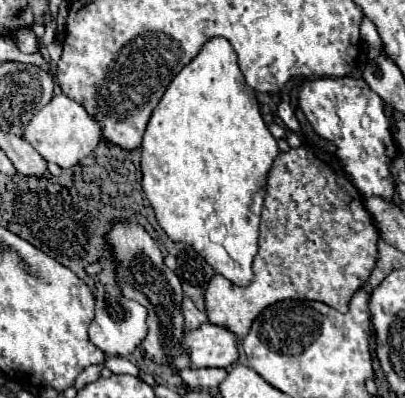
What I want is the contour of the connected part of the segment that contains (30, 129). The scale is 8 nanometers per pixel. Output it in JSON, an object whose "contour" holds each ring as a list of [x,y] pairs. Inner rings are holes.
{"contour":[[[65,94],[53,96],[53,100],[35,114],[35,118],[25,128],[25,138],[31,142],[31,146],[49,162],[59,164],[61,168],[71,168],[85,156],[89,156],[99,142],[103,140],[101,124],[97,118],[87,114],[87,110],[71,100]]]}

